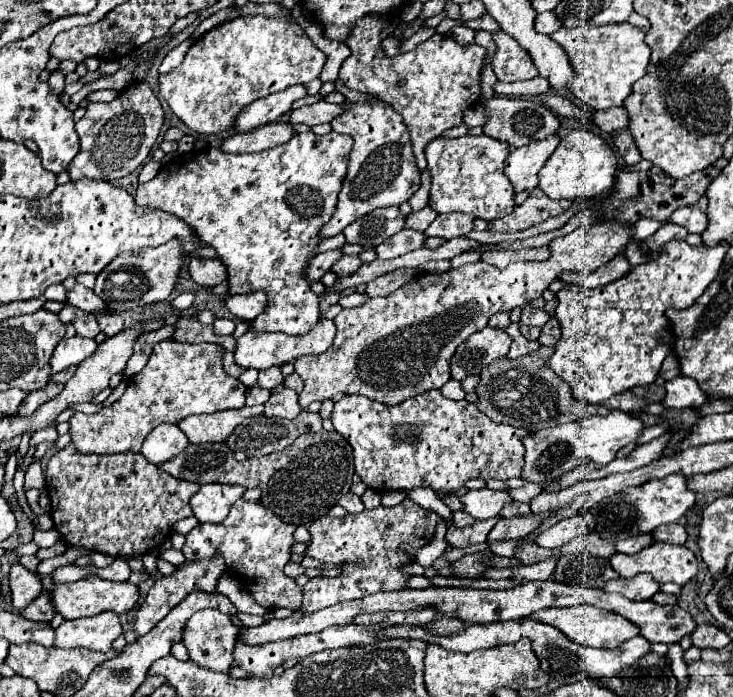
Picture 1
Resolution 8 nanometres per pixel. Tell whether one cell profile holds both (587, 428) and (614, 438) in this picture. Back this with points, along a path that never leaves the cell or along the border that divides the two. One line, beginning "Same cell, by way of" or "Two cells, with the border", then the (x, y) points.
Same cell, by way of (600, 438)

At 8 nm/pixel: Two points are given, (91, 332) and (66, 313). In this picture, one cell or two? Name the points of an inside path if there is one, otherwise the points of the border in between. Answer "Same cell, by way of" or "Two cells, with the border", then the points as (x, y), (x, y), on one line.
Two cells, with the border (73, 323), (75, 322), (75, 320), (78, 320), (79, 318), (87, 317), (88, 313)

